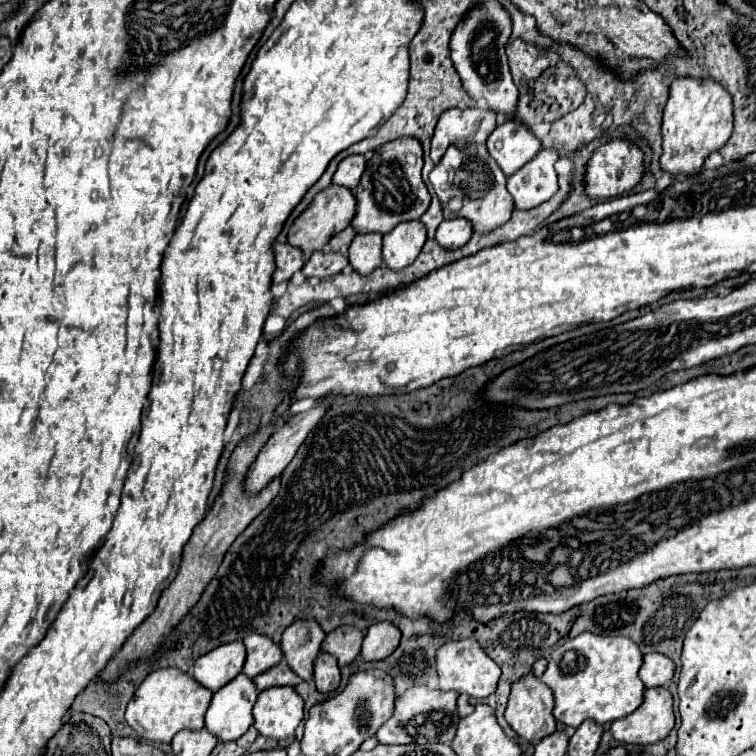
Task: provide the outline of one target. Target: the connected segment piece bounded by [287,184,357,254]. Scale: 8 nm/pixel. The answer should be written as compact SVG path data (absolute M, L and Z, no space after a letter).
M327 186L325 190L317 192L315 198L311 200L311 204L301 212L301 216L293 222L293 226L289 228L289 244L301 248L303 252L315 252L315 250L321 250L331 236L339 234L341 230L345 230L353 216L355 216L355 210L357 210L357 202L355 202L355 196L349 188L345 186Z

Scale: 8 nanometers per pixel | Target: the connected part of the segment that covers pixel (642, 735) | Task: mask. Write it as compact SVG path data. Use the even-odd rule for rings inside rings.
M647 688L645 702L629 716L611 722L611 734L627 744L653 744L673 730L673 698L667 688Z

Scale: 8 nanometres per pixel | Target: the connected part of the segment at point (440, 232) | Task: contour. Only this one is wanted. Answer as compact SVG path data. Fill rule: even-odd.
M455 218L455 220L443 220L443 224L437 228L435 240L443 248L461 248L469 242L471 234L473 234L471 222L467 222L467 218Z

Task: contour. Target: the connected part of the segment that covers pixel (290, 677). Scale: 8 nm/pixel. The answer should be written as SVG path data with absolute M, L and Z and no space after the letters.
M281 660L275 668L253 678L253 682L257 684L257 690L265 690L269 686L297 686L301 682L301 678L295 676L295 672L287 666L285 660Z

